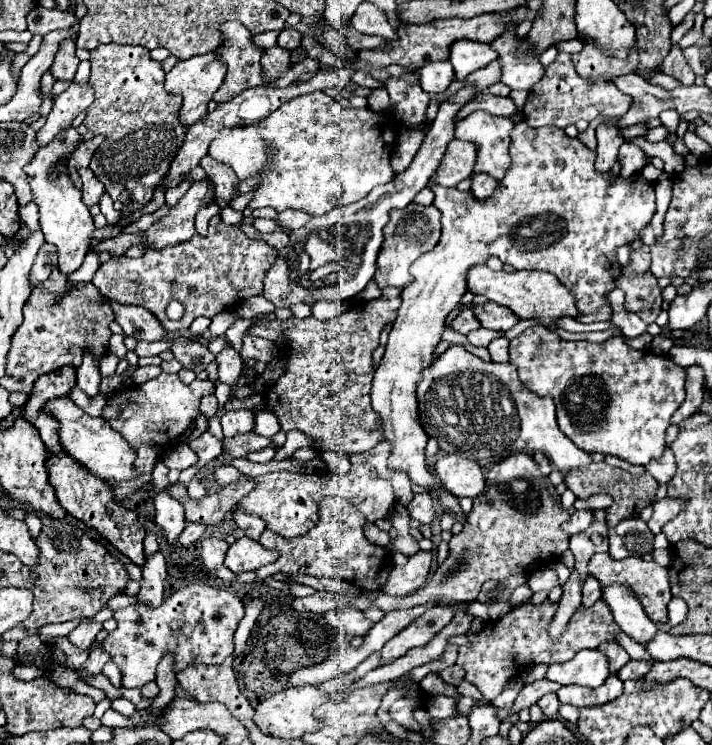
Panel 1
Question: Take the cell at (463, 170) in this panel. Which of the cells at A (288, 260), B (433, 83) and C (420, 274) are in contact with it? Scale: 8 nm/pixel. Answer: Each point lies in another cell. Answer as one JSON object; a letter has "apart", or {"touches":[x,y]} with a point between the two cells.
{"A":{"touches":[441,161]},"B":"apart","C":{"touches":[443,186]}}

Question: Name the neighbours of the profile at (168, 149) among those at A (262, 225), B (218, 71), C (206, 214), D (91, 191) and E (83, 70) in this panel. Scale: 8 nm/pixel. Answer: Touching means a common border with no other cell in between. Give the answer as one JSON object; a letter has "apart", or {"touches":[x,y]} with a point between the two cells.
{"A":"apart","B":{"touches":[181,103]},"C":"apart","D":{"touches":[98,179]},"E":{"touches":[90,71]}}

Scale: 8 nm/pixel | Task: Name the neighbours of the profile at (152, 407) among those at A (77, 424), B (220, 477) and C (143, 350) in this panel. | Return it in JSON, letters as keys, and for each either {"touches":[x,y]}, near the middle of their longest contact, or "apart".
{"A":{"touches":[129,446]},"B":"apart","C":"apart"}

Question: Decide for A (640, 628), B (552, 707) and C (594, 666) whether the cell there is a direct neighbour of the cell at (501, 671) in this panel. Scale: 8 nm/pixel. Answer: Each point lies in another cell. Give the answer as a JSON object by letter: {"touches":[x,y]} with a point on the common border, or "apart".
{"A":{"touches":[612,614]},"B":"apart","C":{"touches":[574,656]}}

